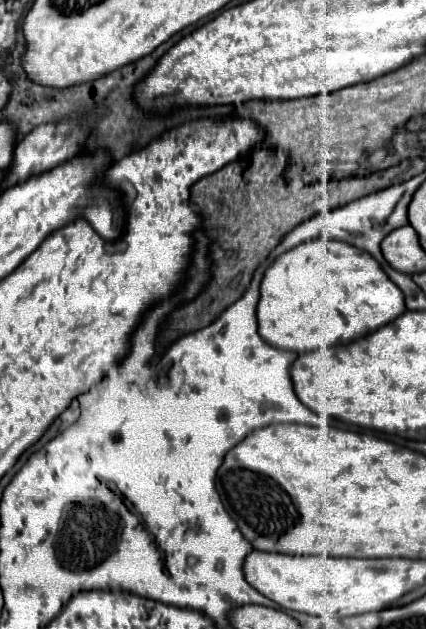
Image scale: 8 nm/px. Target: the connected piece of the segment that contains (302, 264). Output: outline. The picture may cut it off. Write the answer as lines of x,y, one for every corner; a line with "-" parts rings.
314,239
310,243
302,243
286,251
274,261
274,265
268,267
260,285
256,317
260,337
266,343
276,349
294,351
302,355
320,347
346,345
354,339
360,339
394,321
404,311
406,305
402,291
388,279
376,259
372,259
364,251
358,251
358,247
350,247
348,243
338,243
332,239

